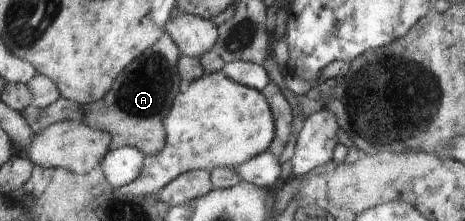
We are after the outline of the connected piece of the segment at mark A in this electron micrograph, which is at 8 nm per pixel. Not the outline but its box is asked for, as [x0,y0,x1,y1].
[85,33,183,157]

